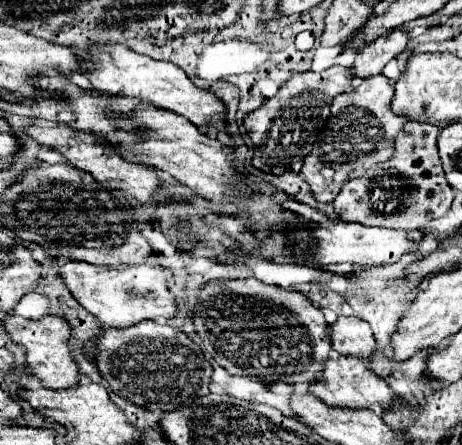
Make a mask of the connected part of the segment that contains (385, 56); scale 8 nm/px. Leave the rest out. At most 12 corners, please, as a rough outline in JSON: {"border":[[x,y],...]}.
{"border":[[392,31],[358,51],[354,75],[372,77],[398,57],[412,37]]}

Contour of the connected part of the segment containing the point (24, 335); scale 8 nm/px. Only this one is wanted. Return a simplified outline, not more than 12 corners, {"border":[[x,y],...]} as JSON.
{"border":[[62,317],[2,319],[26,345],[32,375],[48,389],[76,387],[78,363]]}

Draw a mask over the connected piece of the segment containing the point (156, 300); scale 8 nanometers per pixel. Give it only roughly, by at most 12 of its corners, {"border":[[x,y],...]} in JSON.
{"border":[[158,265],[60,267],[104,329],[178,313]]}

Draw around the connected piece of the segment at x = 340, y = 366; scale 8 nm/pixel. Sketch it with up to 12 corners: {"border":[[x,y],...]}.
{"border":[[334,355],[310,389],[332,407],[390,409],[384,379],[364,361]]}

